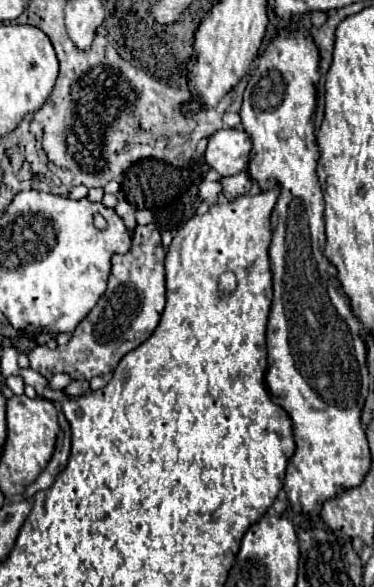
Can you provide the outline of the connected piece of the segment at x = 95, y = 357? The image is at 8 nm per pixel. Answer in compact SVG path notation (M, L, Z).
M150 223L136 227L132 231L132 247L124 255L112 257L112 273L108 279L108 289L96 303L96 307L80 321L70 343L66 347L56 347L54 351L46 345L34 347L28 353L30 369L38 371L46 379L62 371L66 363L66 373L72 379L92 379L96 375L104 377L114 371L120 359L144 343L156 329L166 303L164 287L164 247L158 229Z

